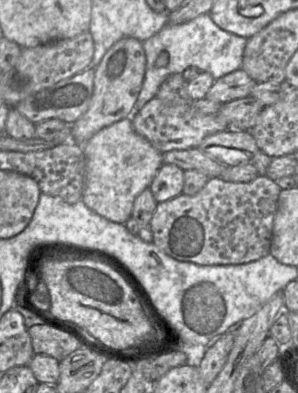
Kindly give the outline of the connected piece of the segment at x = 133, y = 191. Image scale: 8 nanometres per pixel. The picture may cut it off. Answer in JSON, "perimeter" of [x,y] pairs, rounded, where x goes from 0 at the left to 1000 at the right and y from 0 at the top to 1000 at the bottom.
{"perimeter":[[[419,300],[315,341],[282,369],[285,471],[272,509],[315,542],[416,570],[443,542],[453,504],[493,481],[547,417],[547,392],[463,344],[440,300]]]}

